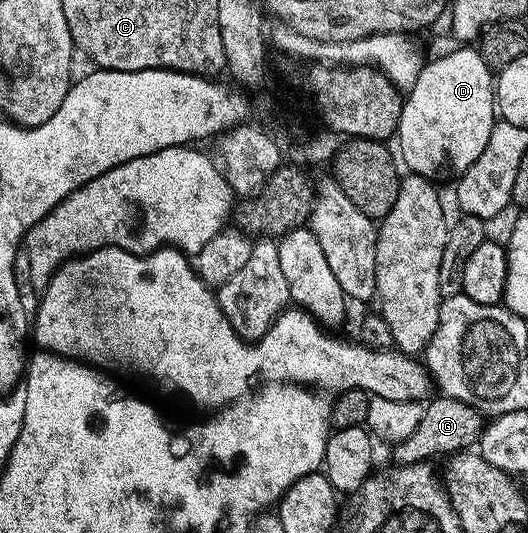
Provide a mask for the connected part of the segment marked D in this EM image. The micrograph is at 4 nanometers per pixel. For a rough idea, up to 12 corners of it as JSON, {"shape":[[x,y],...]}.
{"shape":[[475,47],[424,64],[398,156],[416,177],[461,175],[497,120]]}

